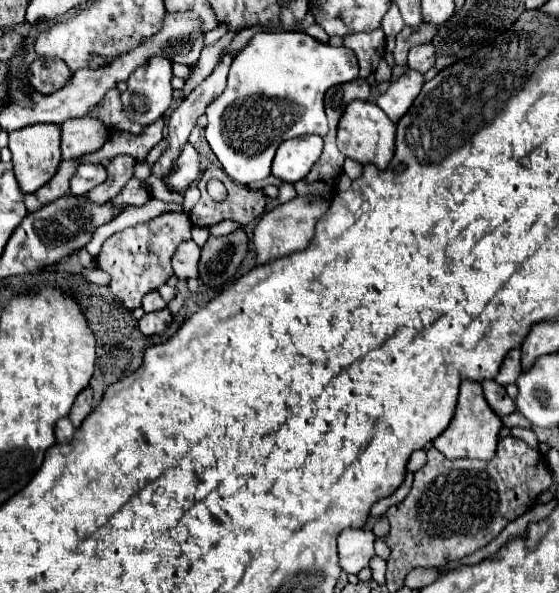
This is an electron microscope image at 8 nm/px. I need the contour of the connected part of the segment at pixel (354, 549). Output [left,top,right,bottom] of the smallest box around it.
[338,529,374,573]

